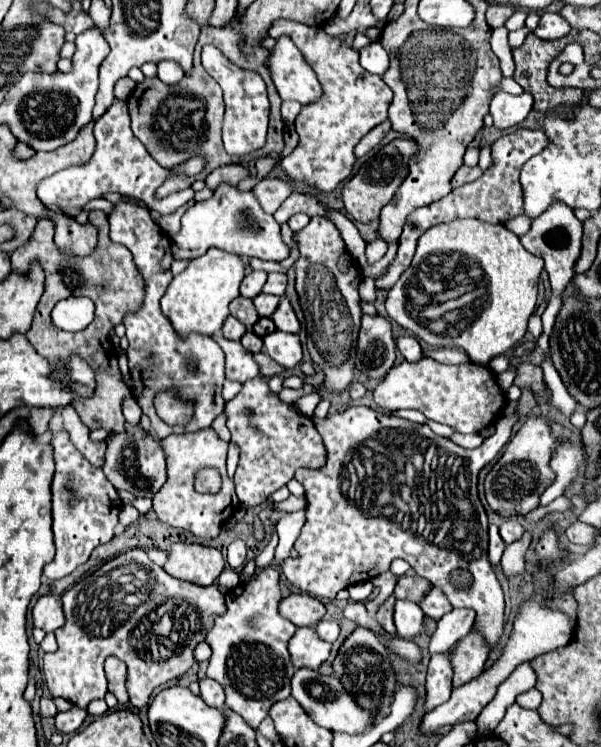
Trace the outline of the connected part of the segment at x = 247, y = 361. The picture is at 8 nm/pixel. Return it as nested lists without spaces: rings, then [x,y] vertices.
[[[215,336],[219,346],[225,352],[225,378],[235,382],[247,382],[259,376],[259,366],[253,360],[253,354],[247,352],[241,342],[231,342],[225,336]]]

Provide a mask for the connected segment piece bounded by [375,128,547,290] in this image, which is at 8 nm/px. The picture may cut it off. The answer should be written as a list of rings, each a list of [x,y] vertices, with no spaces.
[[[519,128],[511,134],[501,136],[493,146],[491,146],[491,154],[493,154],[493,166],[489,170],[483,172],[483,176],[475,182],[469,182],[461,188],[453,188],[445,198],[417,208],[415,212],[411,212],[407,216],[403,234],[399,238],[399,252],[395,256],[395,260],[391,262],[391,266],[387,268],[387,272],[375,282],[377,288],[381,290],[389,290],[401,276],[401,272],[411,264],[411,258],[415,254],[417,248],[417,240],[419,236],[429,230],[431,226],[437,226],[441,222],[449,222],[449,220],[457,220],[457,218],[477,218],[483,222],[491,222],[491,224],[505,224],[509,218],[519,216],[523,210],[523,194],[521,194],[521,184],[519,184],[519,172],[521,166],[533,158],[535,154],[539,154],[543,148],[547,146],[547,138],[541,130],[531,130],[531,128]]]

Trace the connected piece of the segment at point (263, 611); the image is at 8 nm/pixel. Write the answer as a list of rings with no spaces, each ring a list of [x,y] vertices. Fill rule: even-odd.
[[[267,566],[255,576],[255,580],[239,584],[231,592],[227,592],[225,596],[227,612],[215,618],[213,628],[205,636],[205,642],[213,650],[209,658],[207,676],[223,684],[227,698],[225,705],[241,714],[243,720],[254,729],[257,729],[268,716],[272,704],[289,697],[291,676],[295,674],[295,668],[287,652],[287,642],[295,634],[297,626],[281,618],[281,614],[277,612],[279,600],[281,600],[279,570],[275,566]],[[237,680],[281,680],[283,686],[275,692],[269,688],[261,690],[261,682],[237,682]]]

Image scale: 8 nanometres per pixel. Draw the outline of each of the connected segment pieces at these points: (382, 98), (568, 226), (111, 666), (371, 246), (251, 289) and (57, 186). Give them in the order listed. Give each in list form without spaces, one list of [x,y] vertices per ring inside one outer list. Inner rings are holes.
[[[275,20],[269,28],[269,36],[277,38],[279,34],[291,36],[323,88],[323,96],[315,104],[303,106],[297,114],[295,130],[299,134],[299,144],[281,160],[281,168],[295,182],[321,192],[331,192],[351,174],[357,142],[365,132],[387,120],[387,108],[393,100],[393,92],[381,76],[363,72],[357,50],[347,46],[343,40],[329,36],[323,28],[311,28],[291,20]]]
[[[553,204],[547,212],[543,212],[539,218],[531,220],[531,228],[527,234],[523,234],[519,240],[521,244],[535,256],[539,256],[543,262],[545,262],[545,270],[549,274],[549,282],[551,282],[551,300],[547,304],[547,310],[543,312],[543,334],[542,321],[540,316],[532,314],[529,318],[527,331],[531,333],[535,339],[539,338],[537,346],[543,348],[543,352],[547,354],[549,352],[549,334],[553,330],[553,324],[555,324],[555,316],[561,308],[561,294],[565,290],[565,286],[571,282],[573,278],[573,264],[575,260],[579,258],[579,252],[581,252],[581,234],[583,234],[583,224],[575,218],[573,210],[567,208],[565,204]]]
[[[109,656],[105,660],[105,674],[107,674],[107,680],[109,680],[109,692],[113,692],[117,696],[119,704],[127,704],[129,702],[127,688],[125,688],[125,682],[127,682],[127,666],[119,658]]]
[[[377,238],[366,245],[366,256],[370,264],[383,258],[385,252],[387,252],[387,242],[383,238]]]
[[[253,270],[253,272],[249,272],[249,274],[243,278],[243,282],[241,282],[241,296],[245,296],[245,298],[255,298],[255,296],[261,292],[265,280],[267,280],[267,272],[263,272],[263,270]]]
[[[117,100],[99,120],[95,120],[93,134],[95,134],[97,144],[95,144],[95,152],[93,152],[91,160],[81,166],[69,166],[65,170],[59,170],[53,176],[47,176],[45,180],[41,180],[41,184],[37,186],[37,196],[41,202],[59,204],[69,214],[79,214],[81,208],[89,200],[101,198],[105,192],[117,192],[117,194],[131,196],[131,198],[145,202],[145,206],[149,210],[157,210],[161,214],[171,214],[193,200],[195,192],[191,188],[173,193],[161,200],[155,198],[155,190],[165,182],[165,178],[171,172],[161,168],[155,160],[151,160],[151,154],[133,136],[125,100]]]

